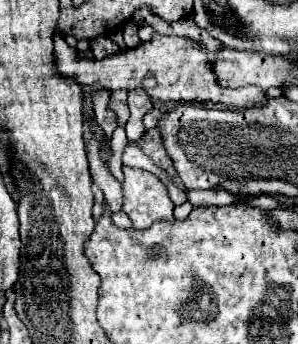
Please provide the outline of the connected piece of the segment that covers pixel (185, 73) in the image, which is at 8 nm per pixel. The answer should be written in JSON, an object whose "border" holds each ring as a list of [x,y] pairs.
{"border":[[[57,34],[53,62],[57,62],[57,70],[65,74],[65,78],[77,78],[81,84],[89,84],[95,88],[143,88],[147,94],[159,102],[177,102],[177,100],[197,100],[197,102],[219,102],[239,108],[259,106],[267,102],[267,90],[249,85],[238,89],[221,88],[211,68],[211,60],[199,50],[199,44],[191,38],[179,36],[161,36],[153,34],[153,38],[137,48],[127,52],[105,56],[103,60],[81,58],[73,46],[69,46],[61,34]]]}

